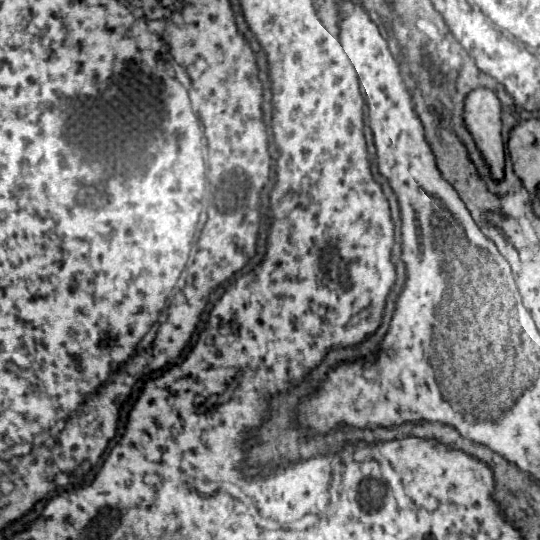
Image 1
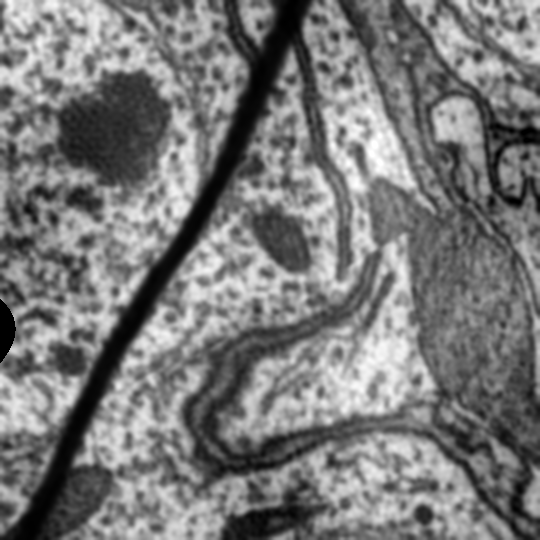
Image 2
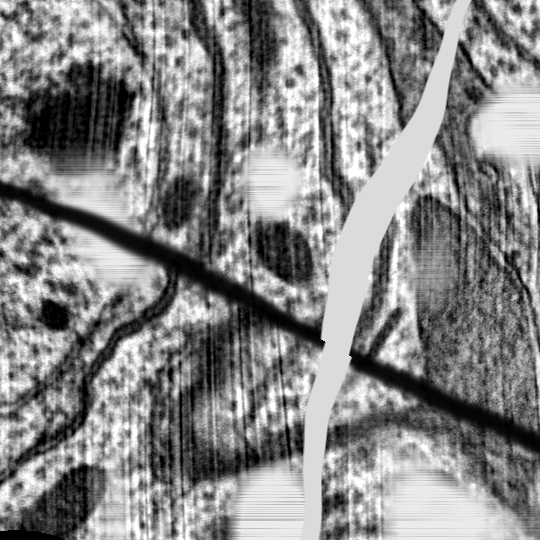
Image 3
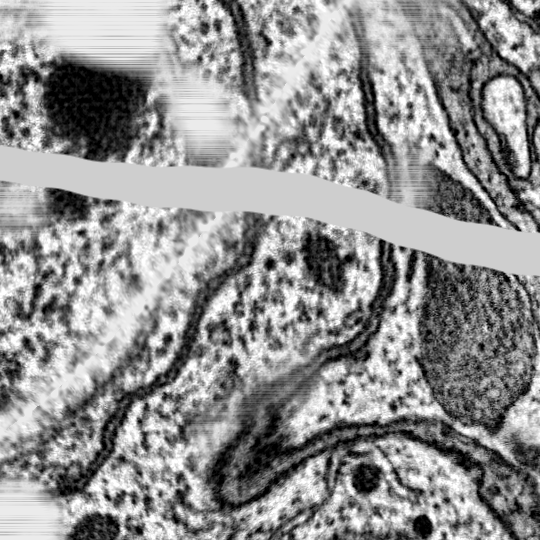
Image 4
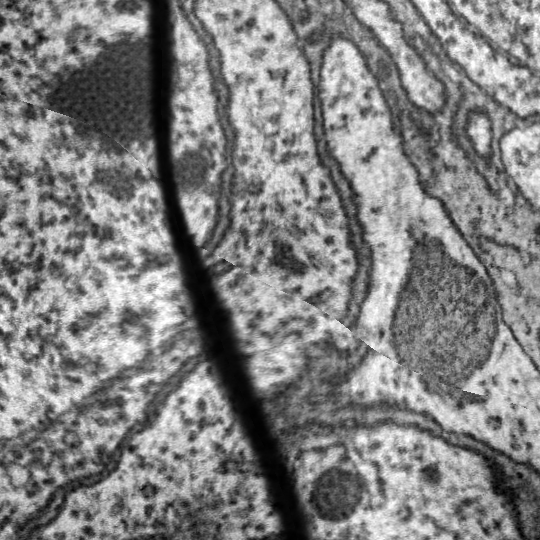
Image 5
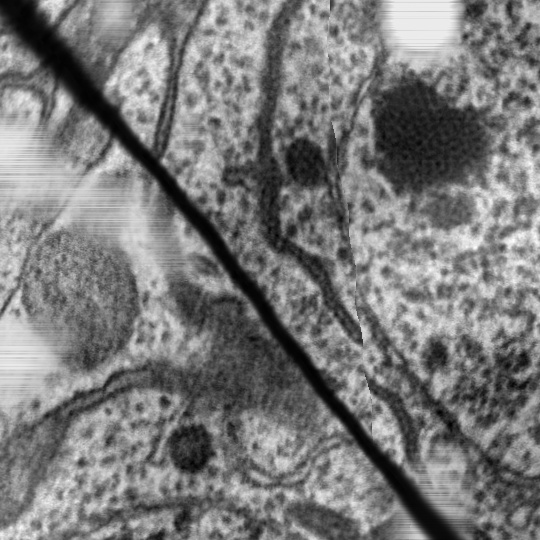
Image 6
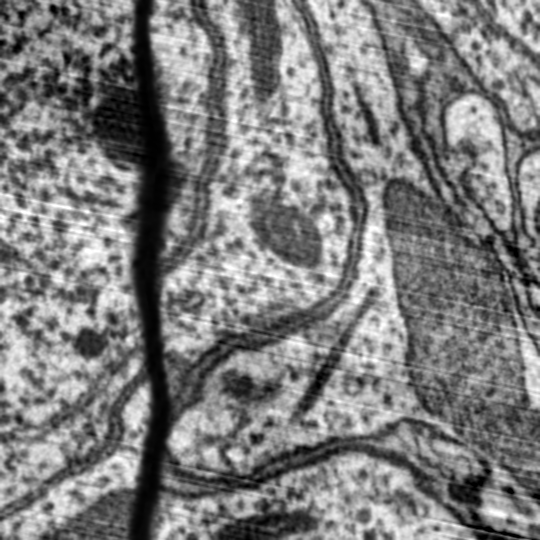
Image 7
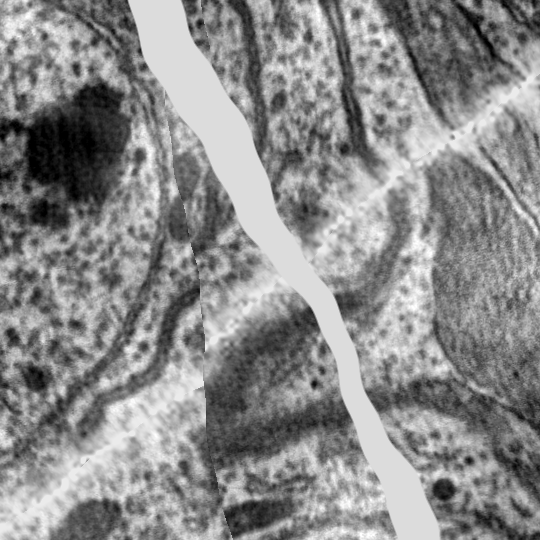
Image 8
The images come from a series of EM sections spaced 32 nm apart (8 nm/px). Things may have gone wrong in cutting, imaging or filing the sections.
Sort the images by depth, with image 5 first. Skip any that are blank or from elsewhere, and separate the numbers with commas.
5, 6, 1, 4, 8, 2, 3, 7

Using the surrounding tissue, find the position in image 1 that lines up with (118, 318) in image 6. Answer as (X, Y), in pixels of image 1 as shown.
(449, 368)

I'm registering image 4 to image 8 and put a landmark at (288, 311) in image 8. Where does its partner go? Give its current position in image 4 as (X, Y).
(299, 354)

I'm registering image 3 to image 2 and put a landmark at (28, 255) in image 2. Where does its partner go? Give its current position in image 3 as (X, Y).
(0, 210)

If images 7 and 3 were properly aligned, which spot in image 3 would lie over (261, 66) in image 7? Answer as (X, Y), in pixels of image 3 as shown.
(259, 79)

